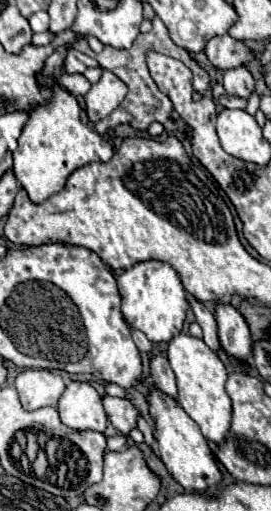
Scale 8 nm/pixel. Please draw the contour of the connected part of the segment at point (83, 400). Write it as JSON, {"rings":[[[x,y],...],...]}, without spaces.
{"rings":[[[71,381],[59,399],[61,421],[71,429],[105,431],[107,415],[103,399],[87,381]]]}

